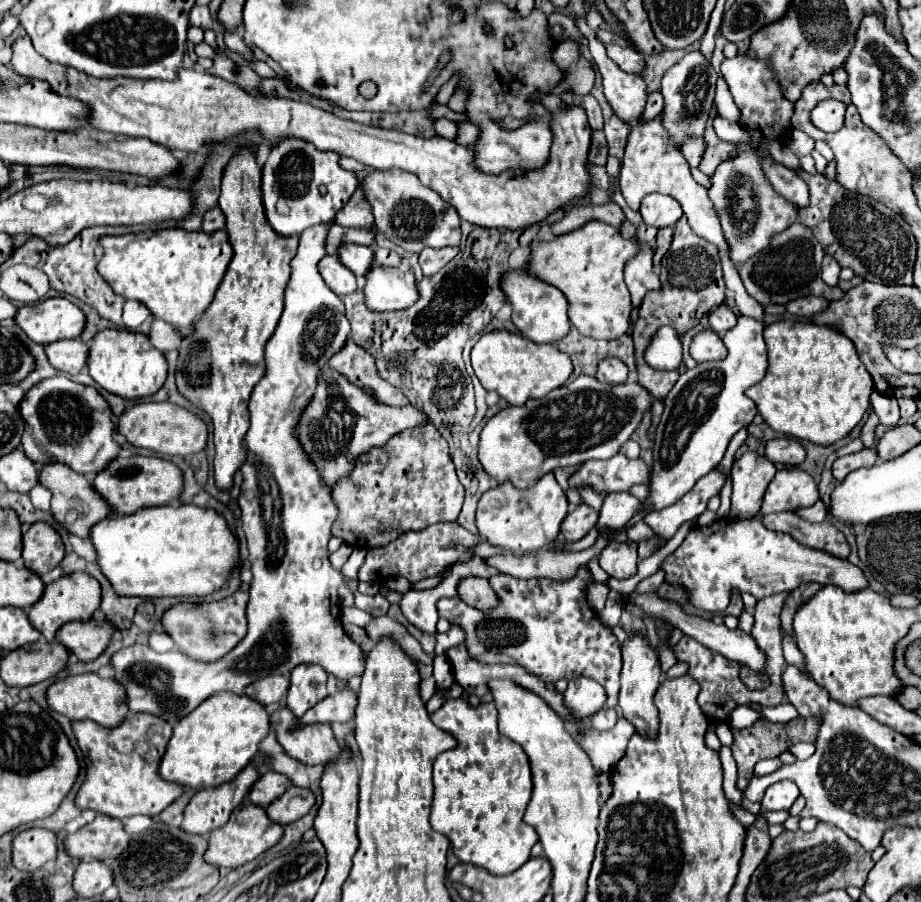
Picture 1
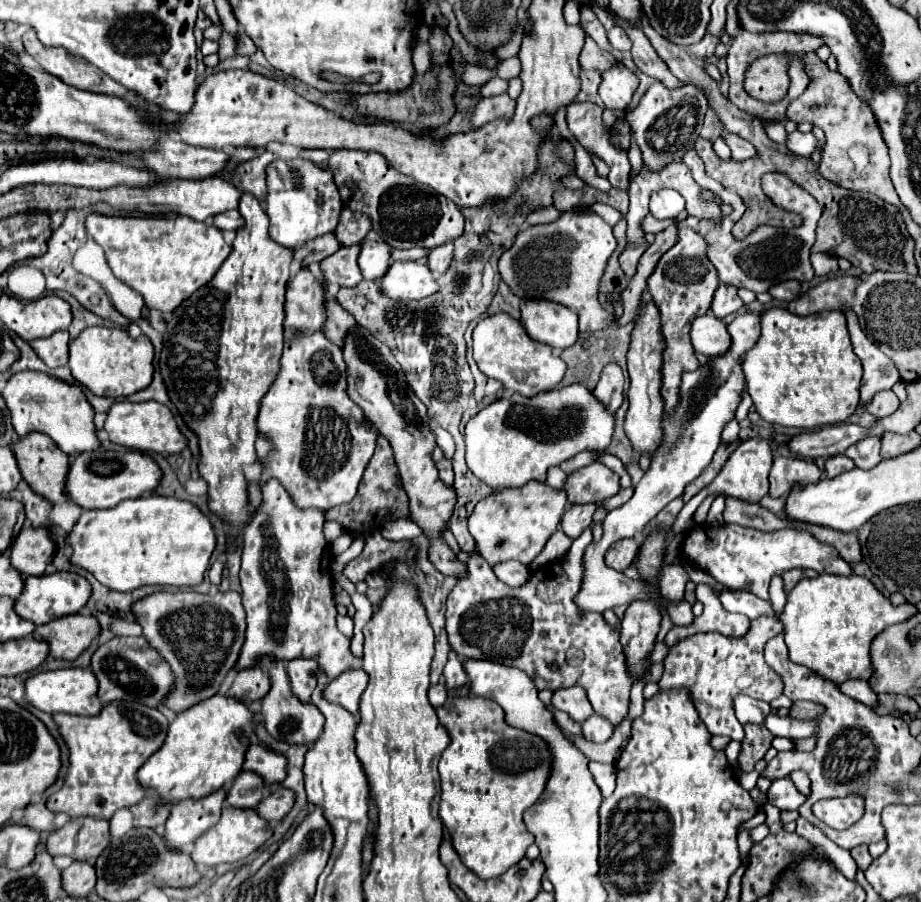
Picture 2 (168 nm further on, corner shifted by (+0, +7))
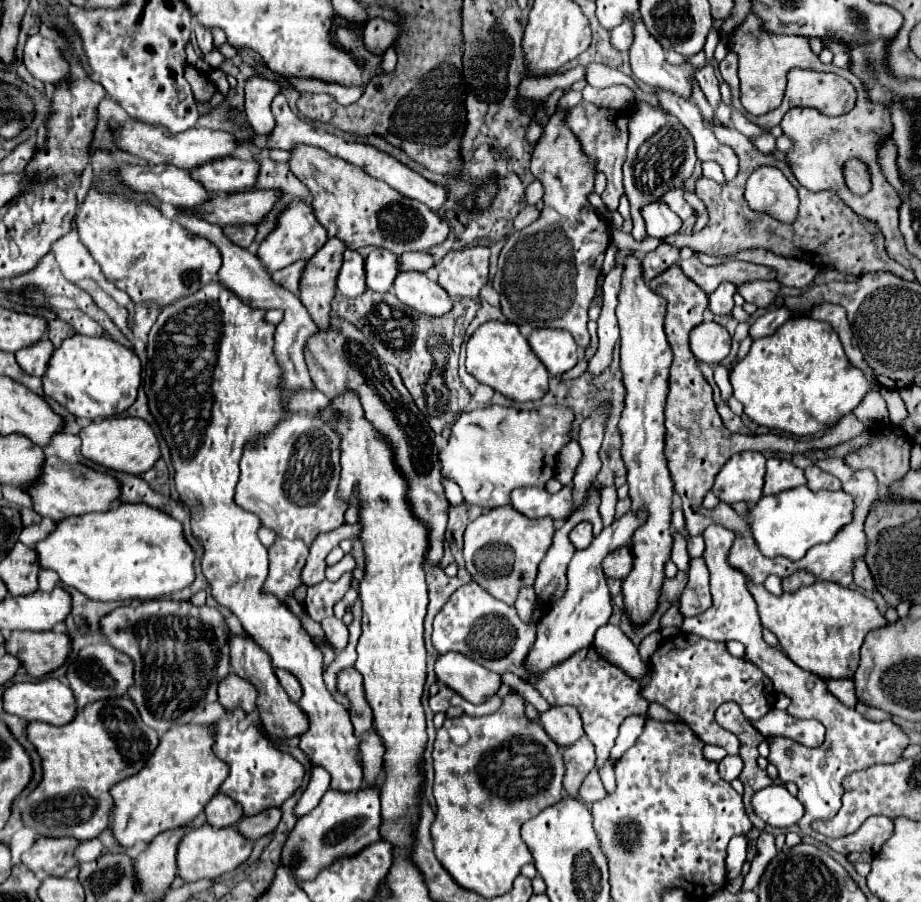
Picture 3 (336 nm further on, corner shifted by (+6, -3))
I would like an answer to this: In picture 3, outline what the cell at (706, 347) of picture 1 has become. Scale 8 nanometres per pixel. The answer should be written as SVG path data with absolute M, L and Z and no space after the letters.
M702 322L690 332L692 354L706 364L716 364L730 354L730 334L716 322Z

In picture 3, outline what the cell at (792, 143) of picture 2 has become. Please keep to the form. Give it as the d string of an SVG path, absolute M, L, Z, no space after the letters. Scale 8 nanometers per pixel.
M770 132L764 134L764 140L762 140L762 138L756 138L756 140L752 140L752 142L754 142L754 146L756 146L760 152L766 152L766 154L772 154L772 152L776 150L776 140L774 140L774 136L772 136Z

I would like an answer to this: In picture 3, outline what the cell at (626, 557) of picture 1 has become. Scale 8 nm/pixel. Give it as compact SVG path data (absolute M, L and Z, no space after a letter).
M622 546L622 548L614 550L614 552L610 552L604 558L602 568L604 568L604 574L608 578L624 580L632 570L632 550L630 550L630 546Z

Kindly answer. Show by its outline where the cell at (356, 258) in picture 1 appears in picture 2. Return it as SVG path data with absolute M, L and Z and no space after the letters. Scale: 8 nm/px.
M362 240L362 252L358 264L366 280L378 280L386 274L390 266L390 252L392 248L386 242Z

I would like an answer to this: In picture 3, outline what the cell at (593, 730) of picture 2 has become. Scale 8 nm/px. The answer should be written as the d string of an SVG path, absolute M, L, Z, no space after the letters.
M582 736L582 740L576 740L570 744L564 752L564 790L568 790L572 796L578 796L578 786L586 778L586 774L594 768L596 754L594 744L588 740L588 736Z

